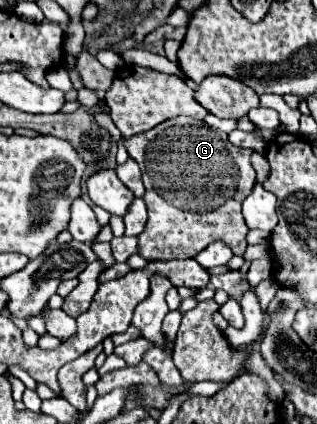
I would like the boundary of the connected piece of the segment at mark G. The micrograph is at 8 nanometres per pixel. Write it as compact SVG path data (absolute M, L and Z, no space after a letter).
M175 117L159 127L145 133L133 135L123 141L129 157L141 167L145 183L145 205L149 211L149 221L139 239L139 255L147 261L169 261L169 259L189 259L203 251L213 241L225 241L235 255L243 255L247 241L247 225L241 213L243 199L253 191L255 169L251 165L251 151L243 151L229 143L227 133L207 127L203 121L191 117Z

